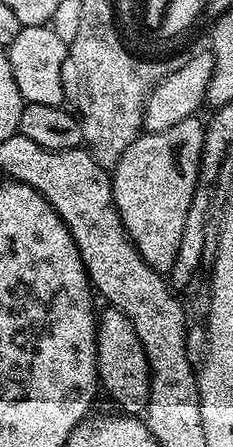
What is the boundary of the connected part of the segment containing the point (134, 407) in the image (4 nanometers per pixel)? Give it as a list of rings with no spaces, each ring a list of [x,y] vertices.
[[[111,307],[101,308],[96,322],[96,376],[101,390],[108,392],[108,397],[117,405],[124,415],[140,415],[148,408],[150,399],[150,375],[146,363],[146,351],[142,351],[142,343],[138,343],[138,335],[134,335],[134,323],[122,315],[122,311]]]

